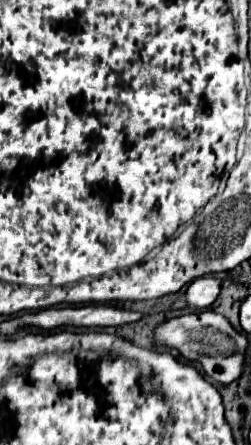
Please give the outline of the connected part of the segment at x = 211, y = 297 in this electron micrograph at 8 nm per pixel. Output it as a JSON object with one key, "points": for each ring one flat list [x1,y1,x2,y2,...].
{"points":[[204,276,188,284,184,300,190,308,208,308,216,300,218,292,220,292,220,282,210,276]]}

